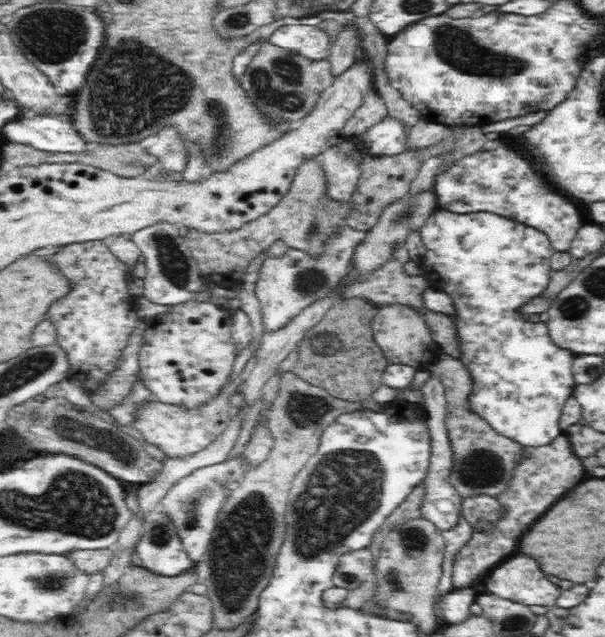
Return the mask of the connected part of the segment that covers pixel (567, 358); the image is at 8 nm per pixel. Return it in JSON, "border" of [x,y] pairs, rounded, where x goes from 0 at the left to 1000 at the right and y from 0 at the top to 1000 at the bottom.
{"border":[[[724,330],[694,358],[701,383],[701,400],[693,407],[701,425],[699,436],[712,438],[716,452],[736,455],[752,471],[755,493],[749,496],[759,515],[765,567],[782,589],[779,642],[805,659],[826,683],[838,684],[866,702],[891,702],[907,697],[927,681],[924,650],[937,625],[947,622],[949,556],[921,549],[911,537],[901,504],[878,505],[855,493],[853,484],[891,465],[906,449],[914,422],[911,405],[919,399],[907,386],[907,374],[891,361],[851,352],[845,345],[785,333],[750,336]]]}

